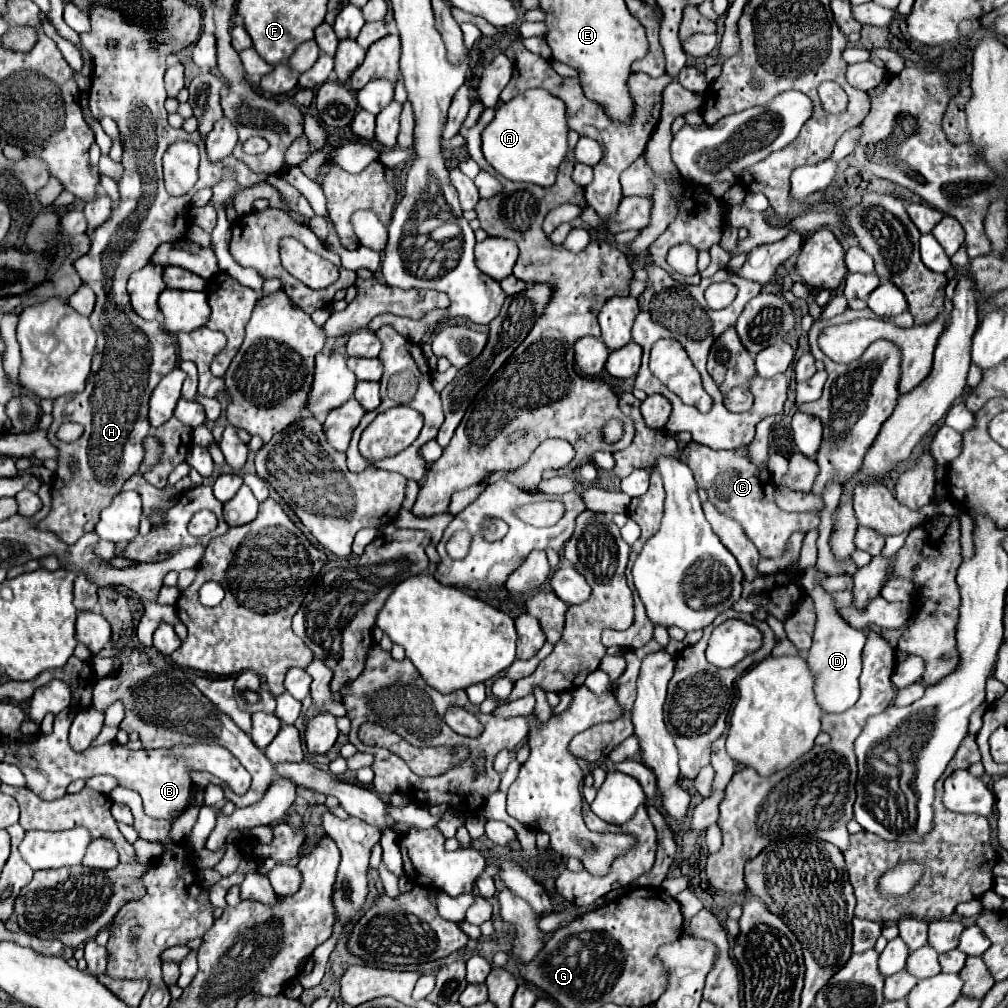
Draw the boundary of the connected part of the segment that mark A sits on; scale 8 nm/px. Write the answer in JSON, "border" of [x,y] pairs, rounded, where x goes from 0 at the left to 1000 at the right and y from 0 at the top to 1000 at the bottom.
{"border":[[[524,88],[492,108],[488,122],[478,132],[482,160],[502,178],[546,186],[563,152],[562,104],[540,88]]]}

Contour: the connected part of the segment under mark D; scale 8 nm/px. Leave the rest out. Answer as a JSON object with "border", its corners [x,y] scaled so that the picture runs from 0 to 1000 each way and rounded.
{"border":[[[810,564],[808,584],[804,586],[804,594],[808,596],[808,608],[810,608],[810,624],[808,624],[806,642],[802,646],[802,660],[808,668],[813,670],[813,672],[810,672],[808,686],[810,686],[810,695],[815,701],[815,705],[817,707],[835,707],[835,705],[843,703],[853,691],[853,682],[851,682],[851,672],[853,672],[853,664],[855,664],[853,648],[859,638],[859,628],[847,624],[845,620],[841,620],[837,616],[837,612],[831,608],[825,588],[821,588],[815,582],[817,574],[821,574],[821,570]]]}

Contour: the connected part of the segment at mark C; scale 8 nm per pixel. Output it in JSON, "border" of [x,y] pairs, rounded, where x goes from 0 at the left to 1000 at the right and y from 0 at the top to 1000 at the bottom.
{"border":[[[683,439],[675,453],[687,465],[692,483],[698,483],[702,495],[712,505],[716,505],[718,511],[728,513],[754,547],[780,547],[780,539],[786,527],[802,527],[813,521],[812,511],[780,509],[770,503],[766,473],[760,465],[752,465],[740,455],[740,443],[730,447],[708,447],[692,439]]]}

